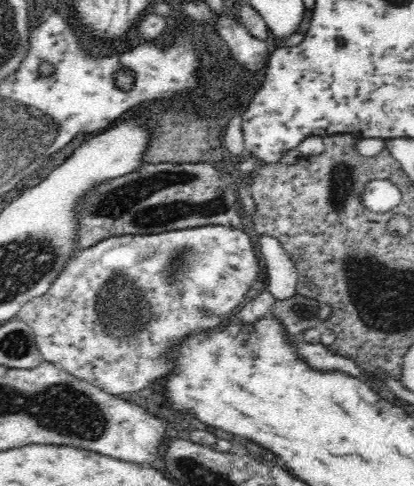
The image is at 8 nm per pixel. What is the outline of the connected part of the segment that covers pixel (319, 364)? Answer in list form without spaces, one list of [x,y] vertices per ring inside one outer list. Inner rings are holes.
[[[298,342],[297,349],[298,354],[302,358],[306,358],[306,362],[312,367],[317,367],[318,369],[339,369],[354,377],[362,374],[361,368],[352,360],[332,352],[332,350],[327,349],[327,346],[322,343],[309,344]]]

